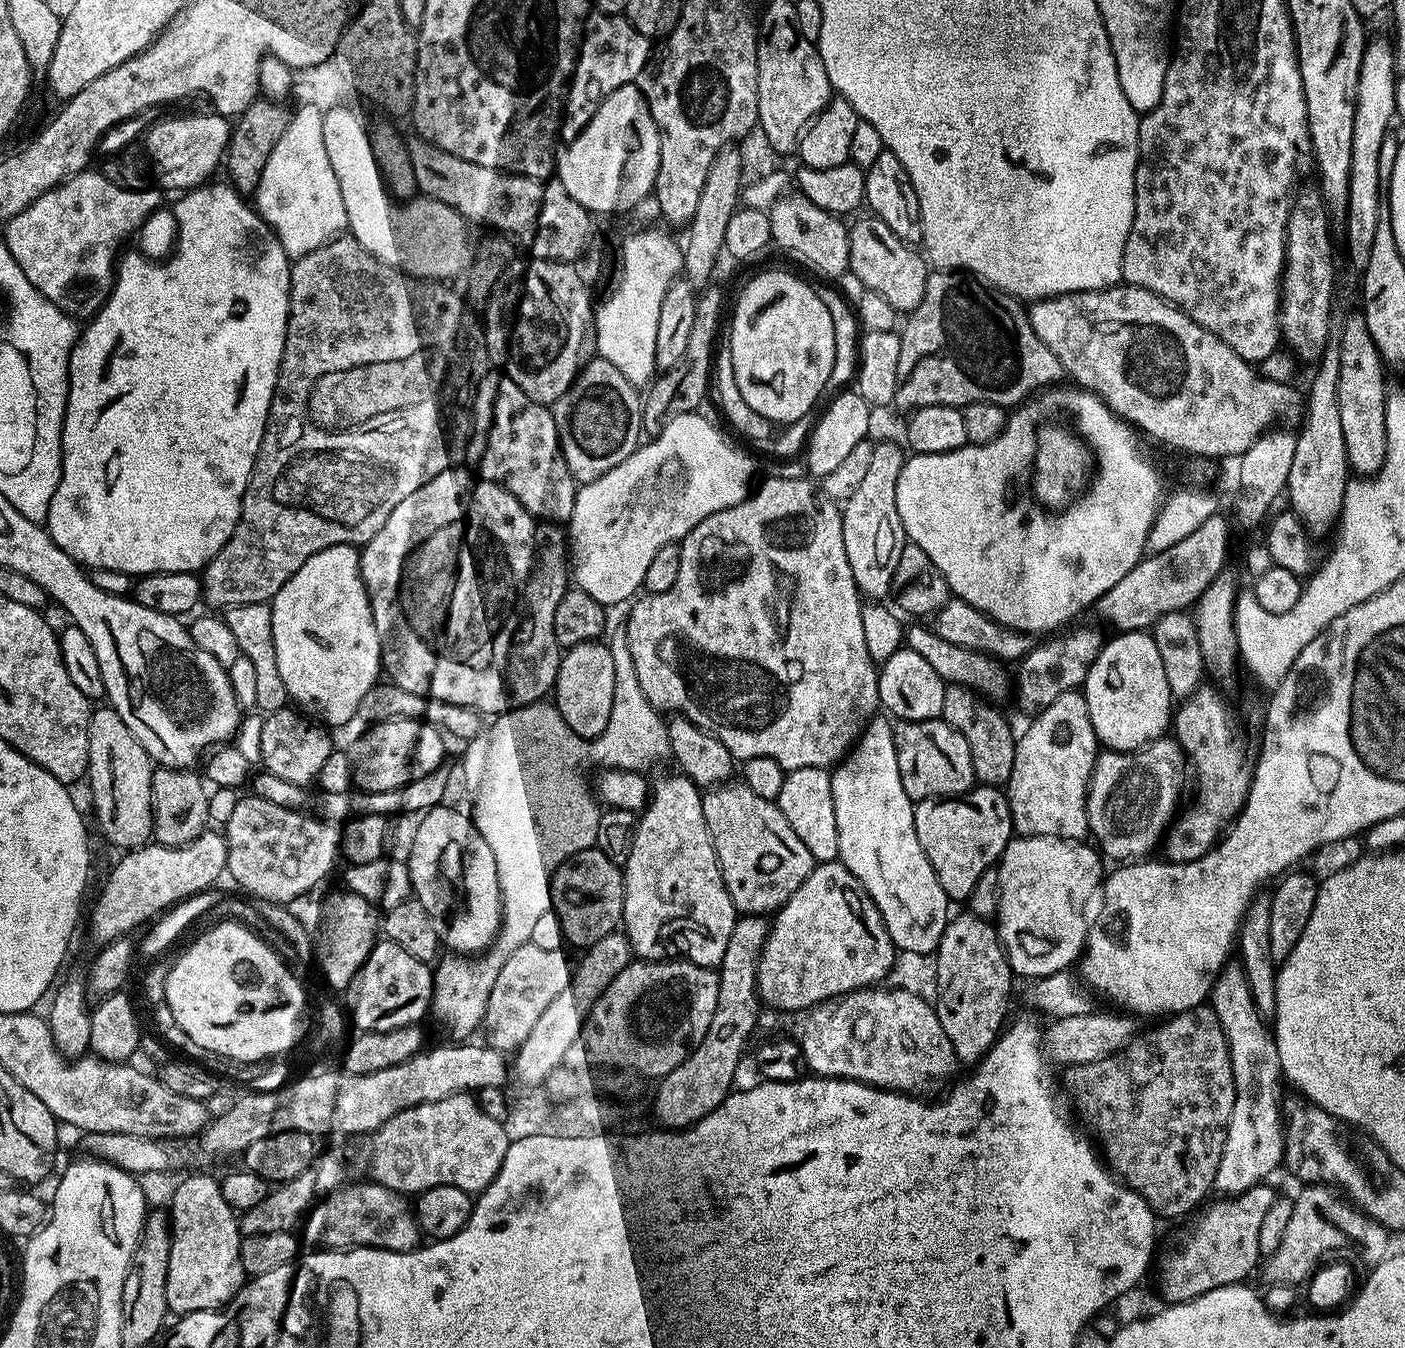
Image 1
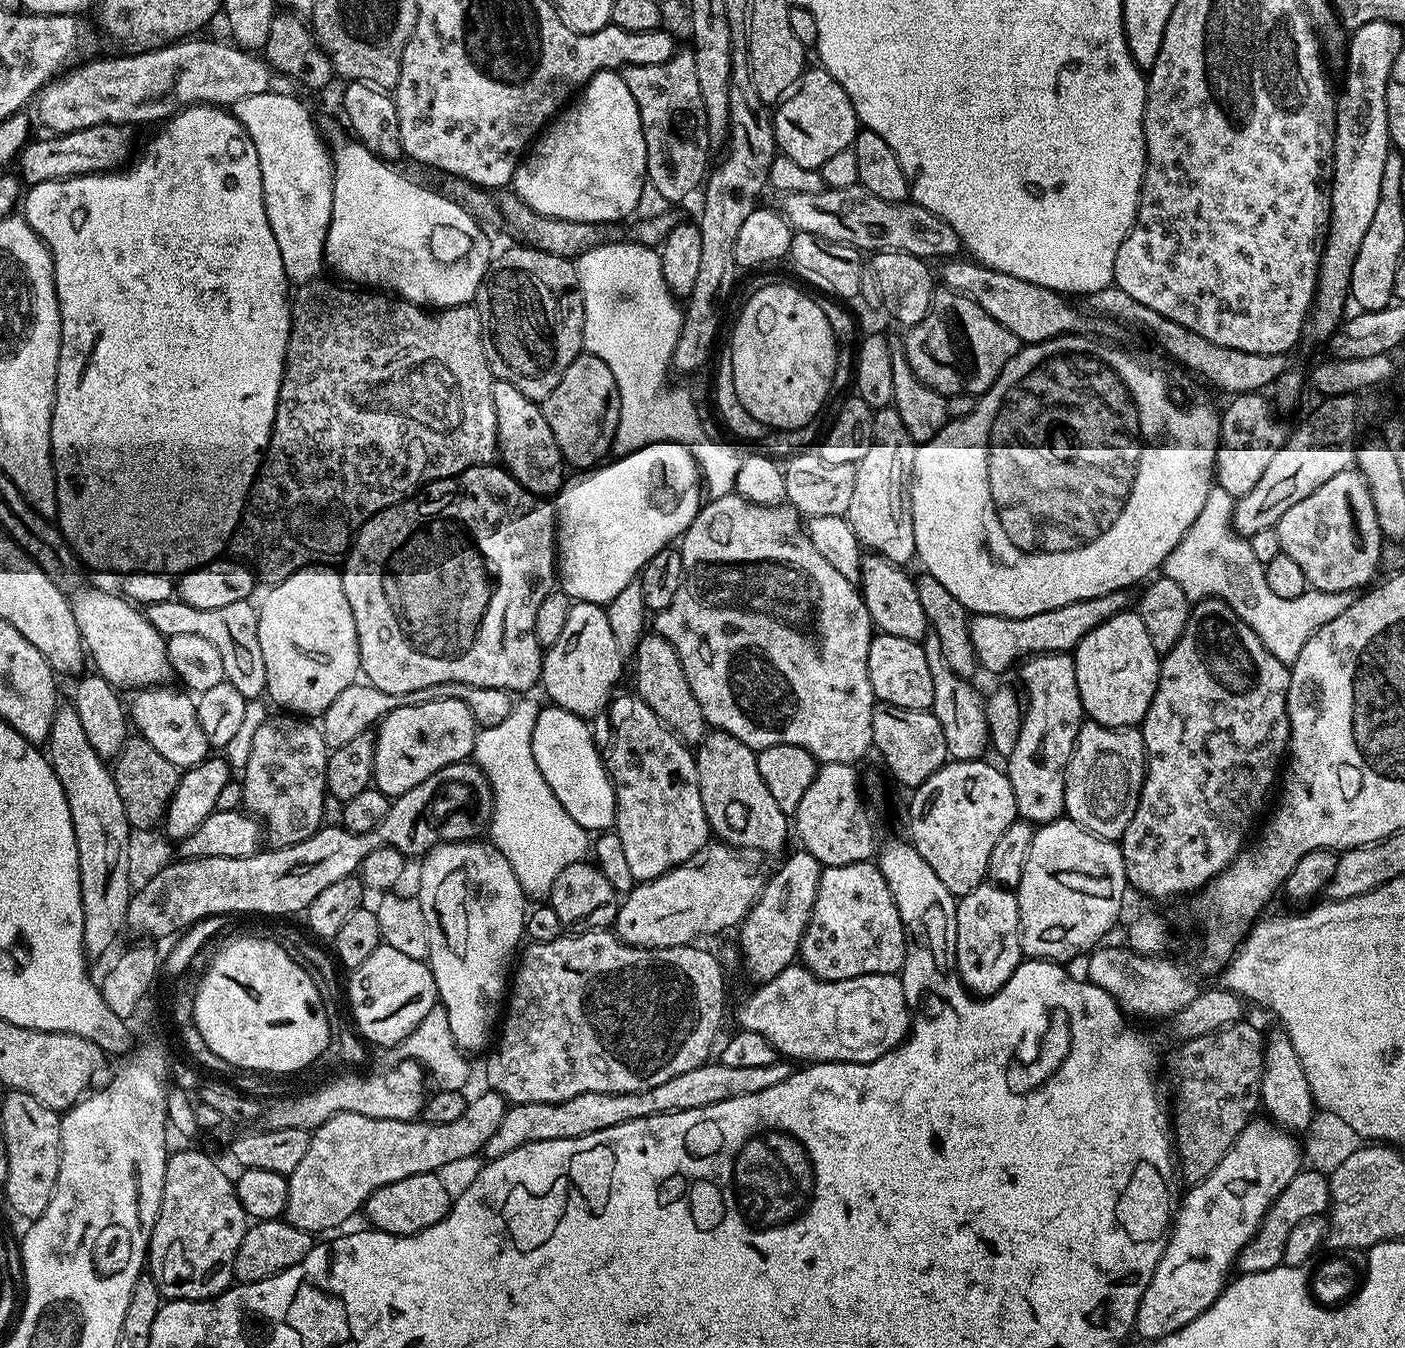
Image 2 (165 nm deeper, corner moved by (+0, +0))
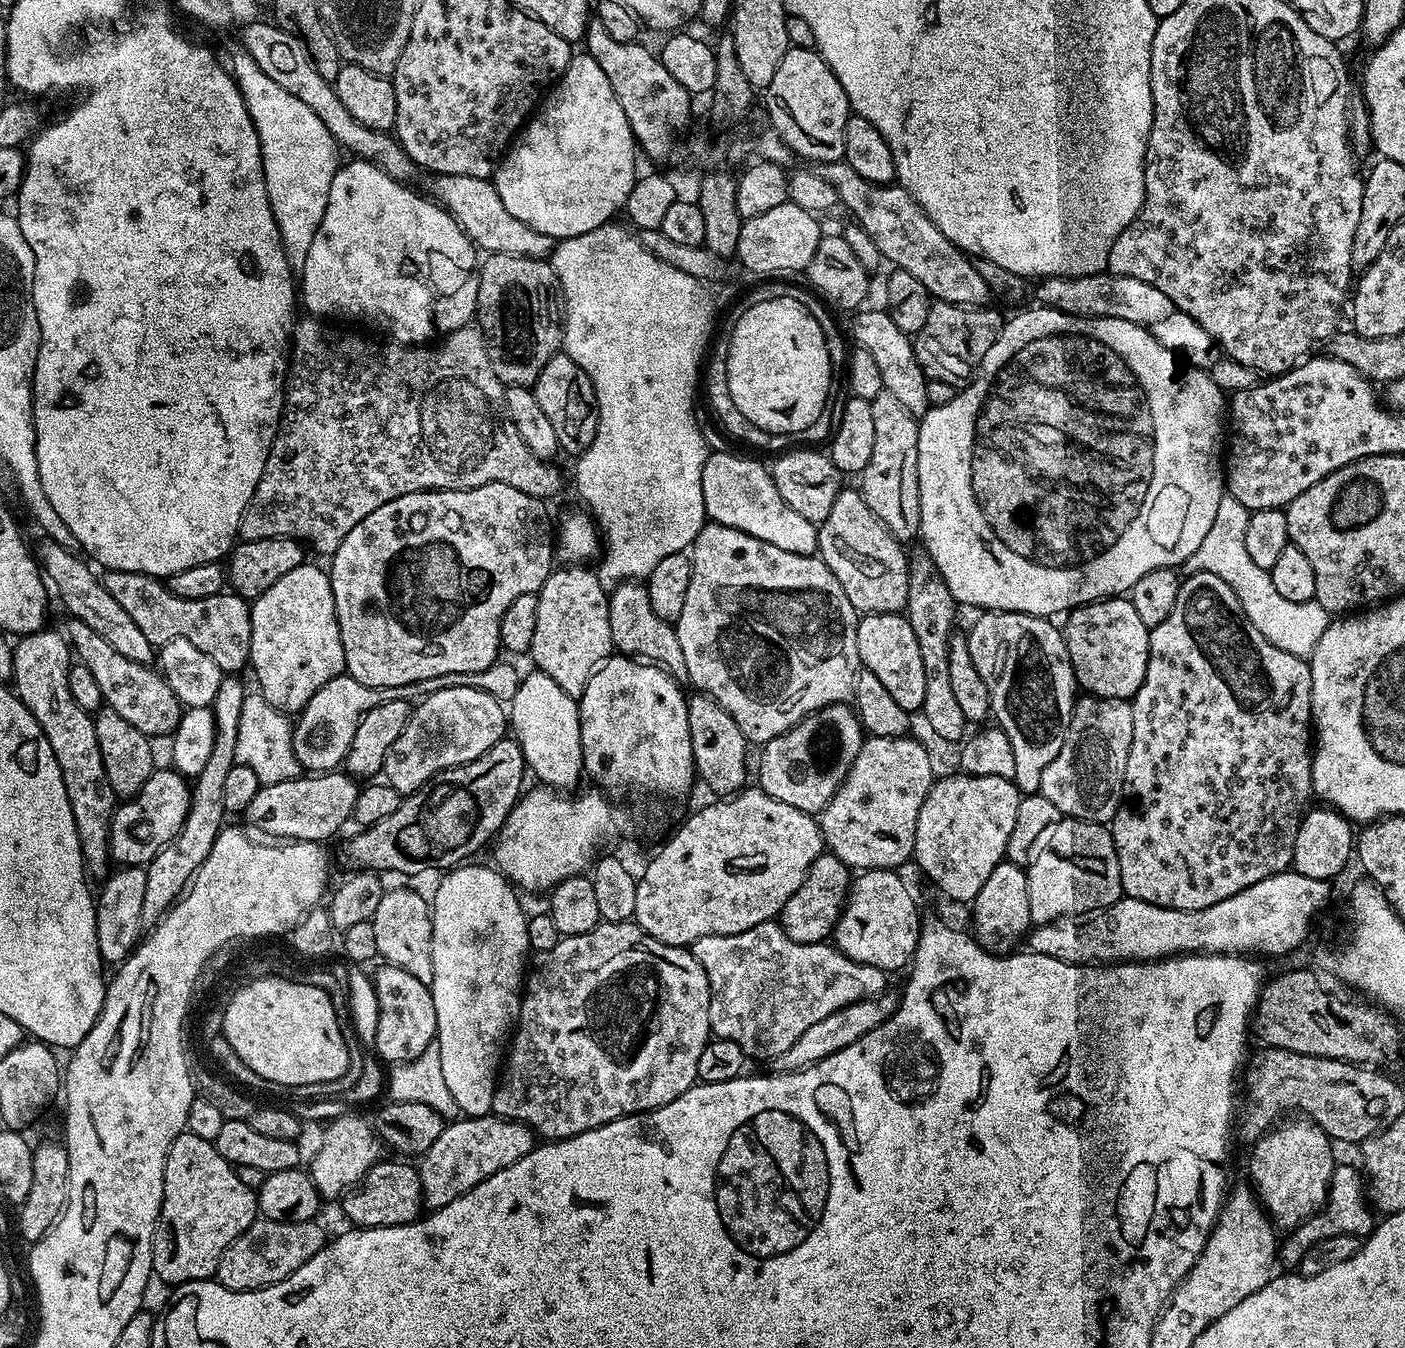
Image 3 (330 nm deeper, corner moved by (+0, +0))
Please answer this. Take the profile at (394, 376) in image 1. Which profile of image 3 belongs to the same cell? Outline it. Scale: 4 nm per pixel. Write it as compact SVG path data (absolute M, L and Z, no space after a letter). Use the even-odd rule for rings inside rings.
M320 318L304 319L301 319L292 329L290 379L286 384L283 423L276 429L272 452L266 458L262 478L258 478L258 486L242 514L239 534L241 541L290 538L299 540L301 544L310 548L312 544L314 551L321 552L324 558L328 558L338 550L338 546L342 546L342 538L346 538L346 534L350 534L350 530L354 530L354 526L358 526L358 522L362 522L366 514L374 514L378 506L394 498L402 498L411 492L482 486L490 483L490 474L514 474L514 470L546 470L545 461L538 459L530 450L530 446L522 442L522 434L518 434L514 422L506 415L504 406L506 386L498 378L498 374L494 374L492 359L488 353L488 340L479 327L465 326L449 332L435 346L387 342L388 344L379 348L378 345L371 344L364 336L355 336L352 332L343 332L342 329L335 328L332 325L335 323L325 322Z

